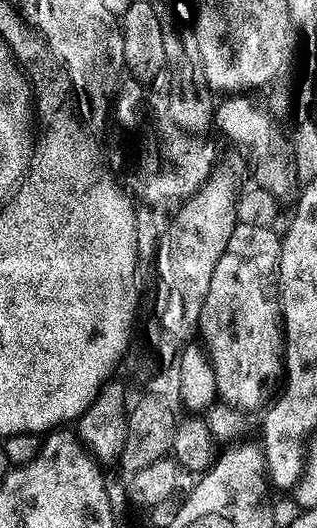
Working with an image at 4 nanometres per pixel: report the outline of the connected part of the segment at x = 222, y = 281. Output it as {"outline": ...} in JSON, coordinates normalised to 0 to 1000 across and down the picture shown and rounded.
{"outline":[[[763,422],[738,428],[729,456],[716,456],[716,472],[703,472],[703,487],[691,487],[678,517],[666,517],[666,540],[653,545],[640,585],[621,602],[621,627],[637,642],[631,648],[672,695],[685,754],[710,771],[757,782],[820,780],[864,754],[899,699],[899,638],[886,574],[874,568],[874,504],[886,485],[890,447],[868,439],[861,430]]]}

